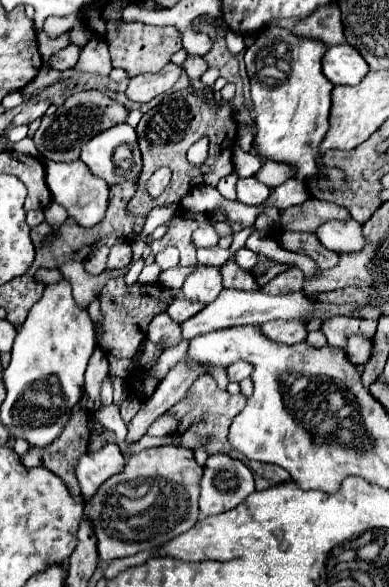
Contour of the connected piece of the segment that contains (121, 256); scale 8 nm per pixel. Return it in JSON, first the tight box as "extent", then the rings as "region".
{"extent":[108,242,132,268],"region":[[[118,242],[110,248],[108,268],[126,268],[132,262],[132,248],[128,242]]]}

